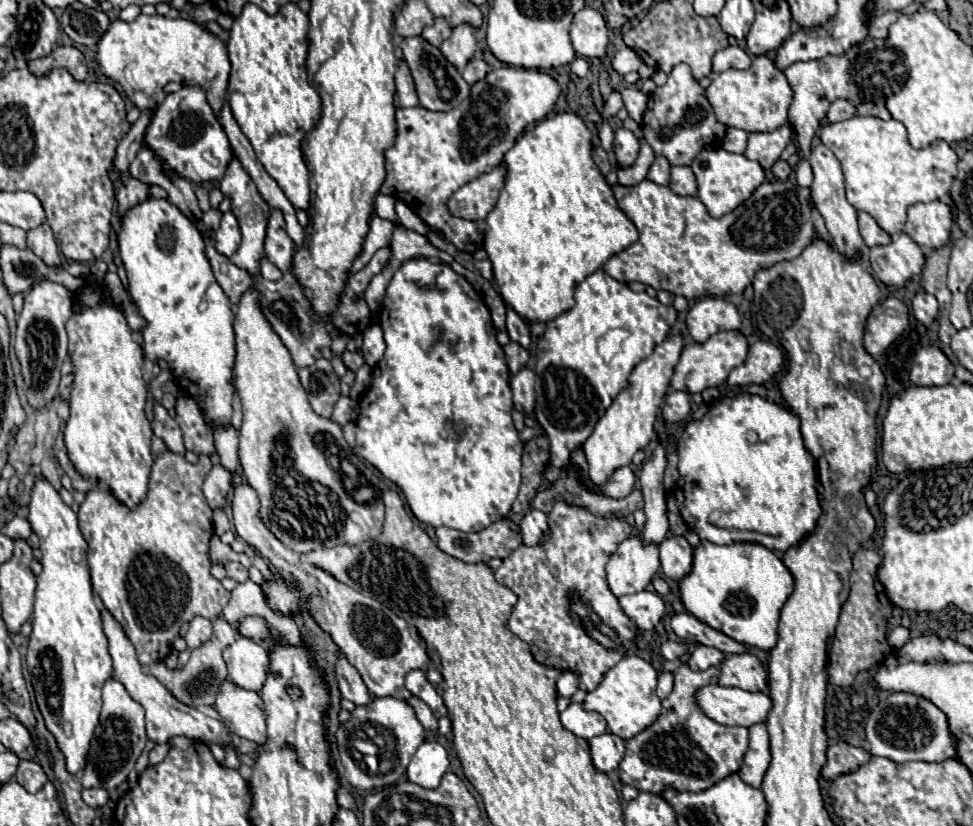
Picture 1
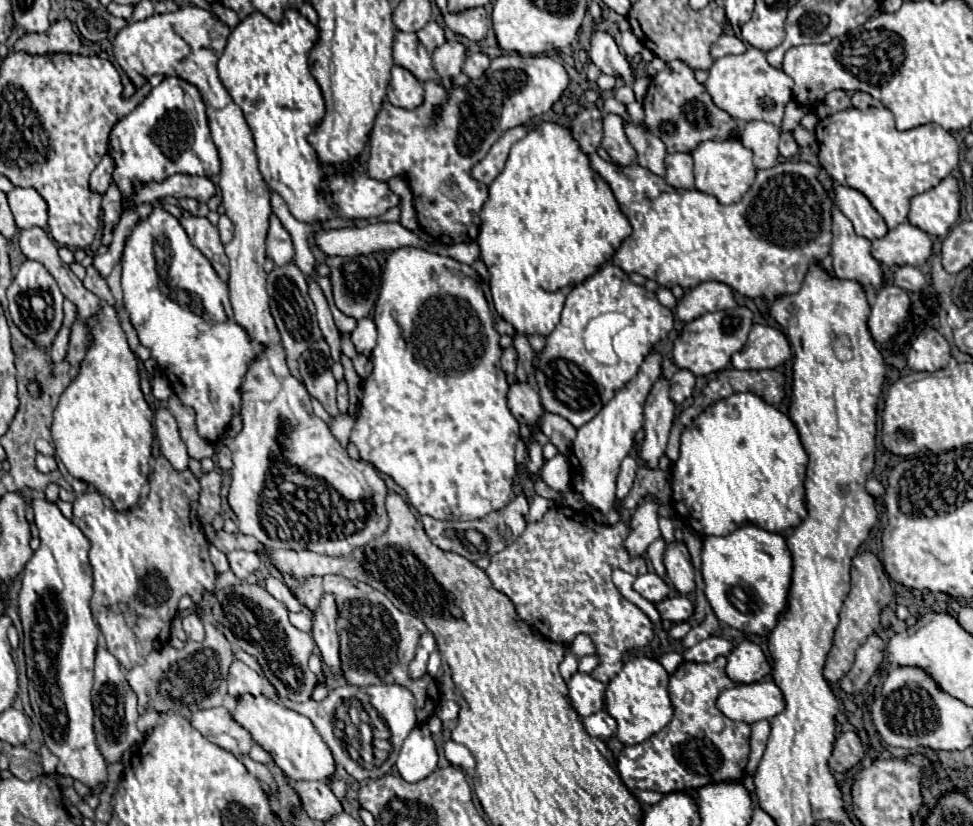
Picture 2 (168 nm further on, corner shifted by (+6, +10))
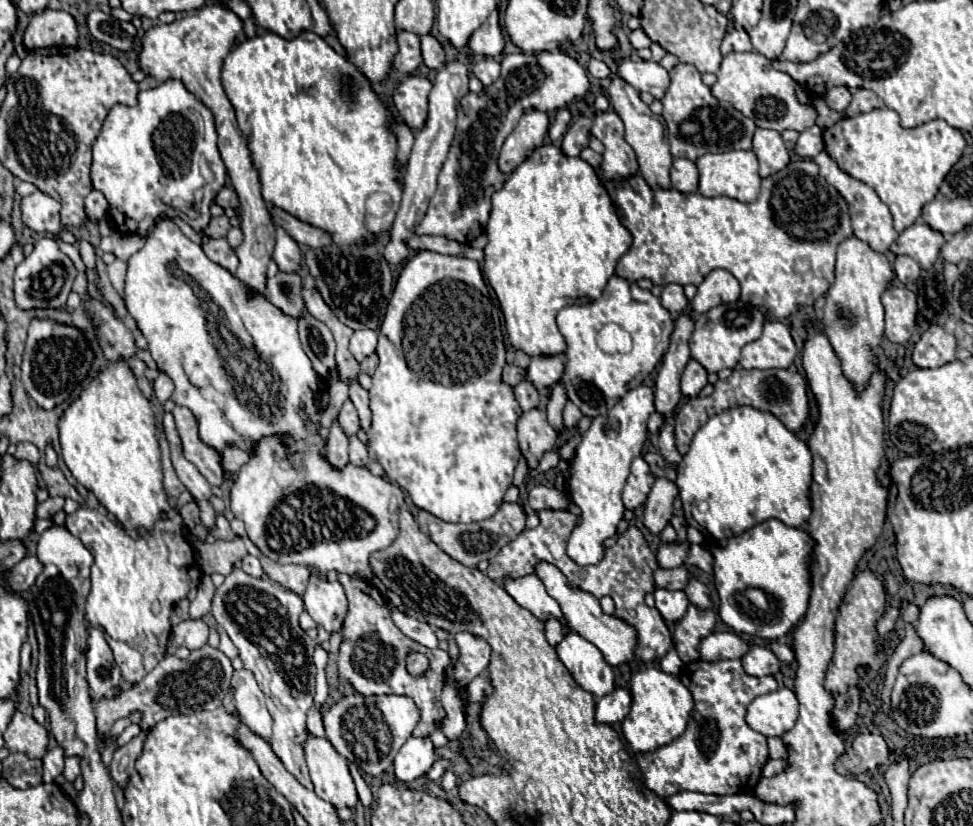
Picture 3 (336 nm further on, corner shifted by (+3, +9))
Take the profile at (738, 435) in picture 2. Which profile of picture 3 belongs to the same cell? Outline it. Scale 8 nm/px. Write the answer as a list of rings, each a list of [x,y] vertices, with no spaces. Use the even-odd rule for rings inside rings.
[[[747,405],[731,407],[709,417],[693,435],[681,463],[677,467],[675,485],[679,487],[679,497],[683,501],[685,521],[699,531],[709,531],[715,539],[751,529],[751,517],[755,523],[779,519],[789,527],[803,527],[809,521],[811,451],[805,441],[769,411]]]

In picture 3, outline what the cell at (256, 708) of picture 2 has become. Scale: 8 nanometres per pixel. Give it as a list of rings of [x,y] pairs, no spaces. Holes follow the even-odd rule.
[[[307,733],[303,751],[315,793],[335,807],[355,807],[359,797],[347,761],[333,749],[329,739]]]

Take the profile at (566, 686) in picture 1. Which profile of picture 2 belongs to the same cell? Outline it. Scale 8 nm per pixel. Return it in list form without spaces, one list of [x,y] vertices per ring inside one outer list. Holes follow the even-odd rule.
[[[576,636],[574,644],[572,644],[572,650],[576,652],[578,658],[594,654],[594,640],[590,640],[590,636]]]

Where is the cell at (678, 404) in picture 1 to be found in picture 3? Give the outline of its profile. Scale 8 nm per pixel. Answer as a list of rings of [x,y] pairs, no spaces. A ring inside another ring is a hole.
[[[689,361],[683,375],[681,375],[681,393],[685,397],[697,397],[699,391],[707,385],[707,371],[697,363]]]

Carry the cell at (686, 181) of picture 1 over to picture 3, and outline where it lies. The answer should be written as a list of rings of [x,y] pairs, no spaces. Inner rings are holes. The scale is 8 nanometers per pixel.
[[[675,159],[671,167],[671,187],[681,193],[695,193],[699,183],[699,173],[693,161]]]

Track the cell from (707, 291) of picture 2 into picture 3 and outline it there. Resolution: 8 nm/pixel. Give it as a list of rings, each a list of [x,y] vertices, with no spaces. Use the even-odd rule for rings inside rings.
[[[715,269],[697,287],[697,295],[691,301],[691,309],[695,313],[707,313],[709,309],[713,309],[717,305],[733,303],[739,297],[741,297],[739,281],[729,271]]]

